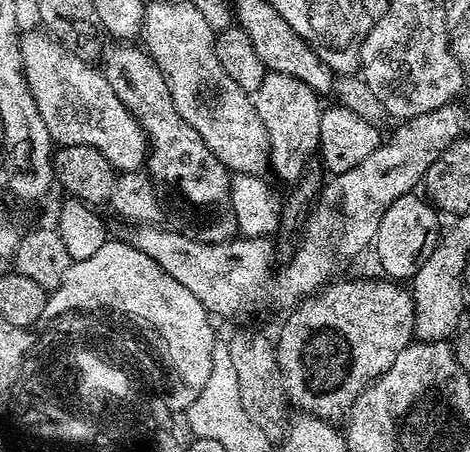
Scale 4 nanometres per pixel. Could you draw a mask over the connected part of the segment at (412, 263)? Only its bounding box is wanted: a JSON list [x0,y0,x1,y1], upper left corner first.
[372,192,440,280]

